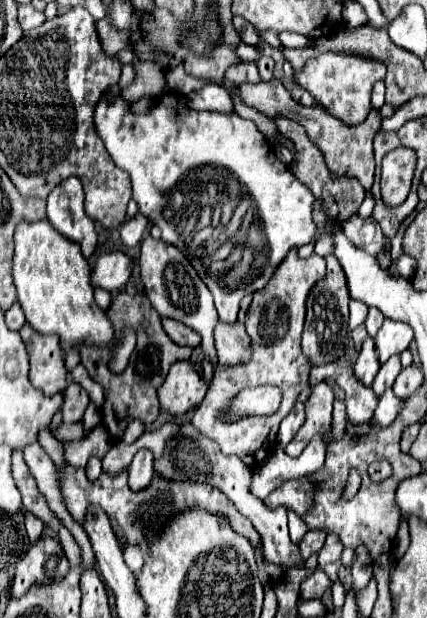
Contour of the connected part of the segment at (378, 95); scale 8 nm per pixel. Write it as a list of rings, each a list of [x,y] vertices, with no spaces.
[[[381,80],[381,82],[375,82],[375,86],[373,86],[371,104],[373,104],[375,110],[379,110],[383,106],[383,102],[385,102],[385,82]]]

